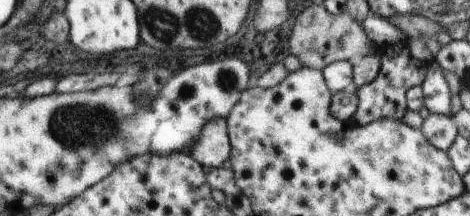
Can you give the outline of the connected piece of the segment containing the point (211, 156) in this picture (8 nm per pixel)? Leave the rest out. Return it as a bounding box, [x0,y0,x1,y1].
[191,118,234,168]

